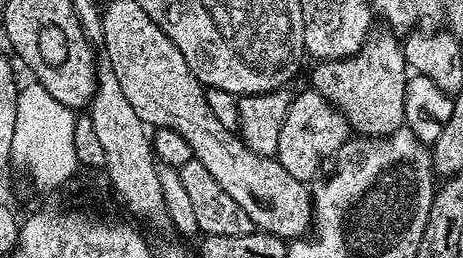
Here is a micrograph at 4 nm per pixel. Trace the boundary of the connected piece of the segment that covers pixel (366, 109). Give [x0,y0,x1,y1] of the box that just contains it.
[310,36,409,135]

